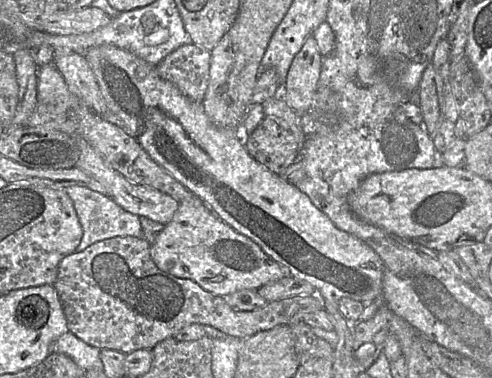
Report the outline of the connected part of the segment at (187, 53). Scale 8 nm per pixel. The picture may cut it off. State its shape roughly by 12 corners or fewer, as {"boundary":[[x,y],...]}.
{"boundary":[[178,47],[157,73],[187,98],[203,101],[211,51]]}

